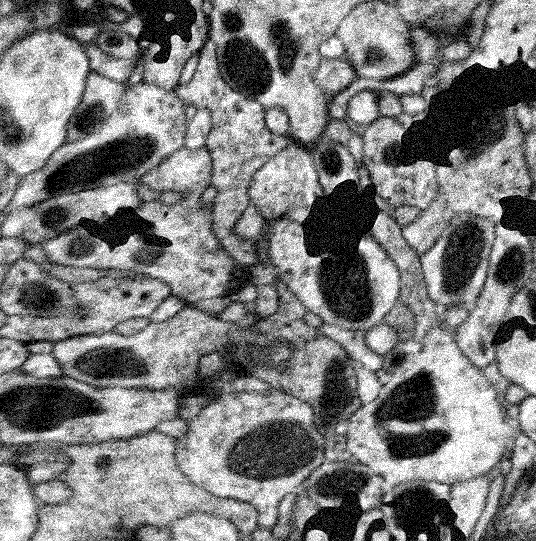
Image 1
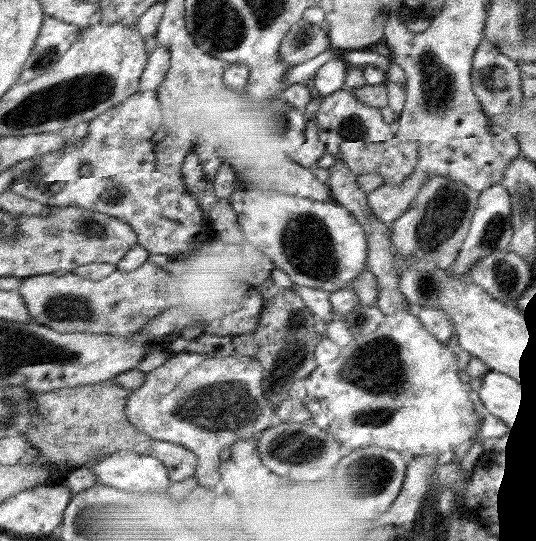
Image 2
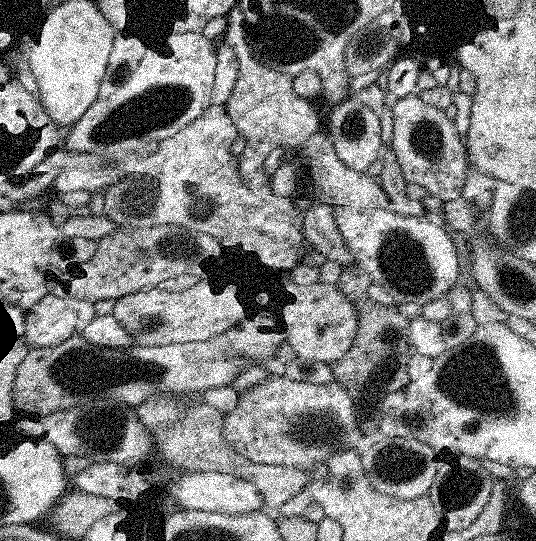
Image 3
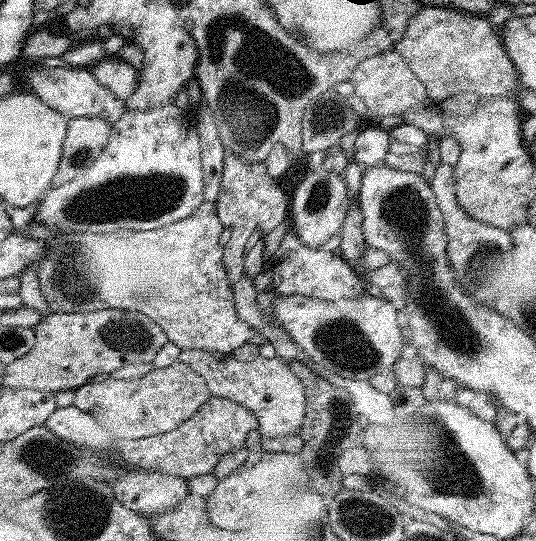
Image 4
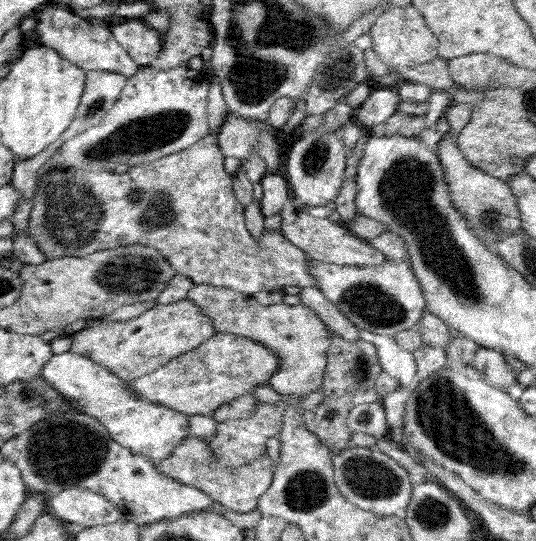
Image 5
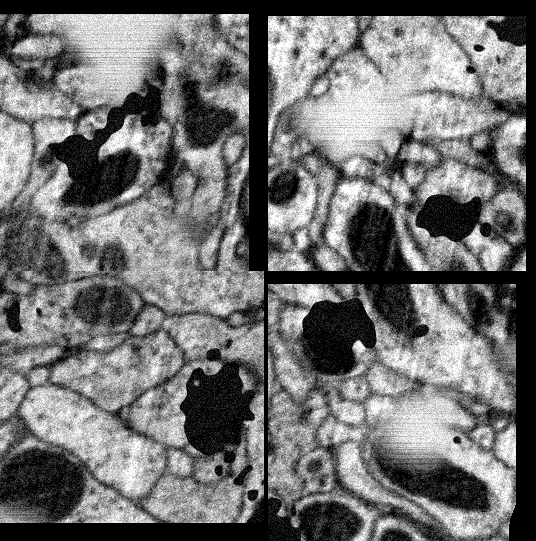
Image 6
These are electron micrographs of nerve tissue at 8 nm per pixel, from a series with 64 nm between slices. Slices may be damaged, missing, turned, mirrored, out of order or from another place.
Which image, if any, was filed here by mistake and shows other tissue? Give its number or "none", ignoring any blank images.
none

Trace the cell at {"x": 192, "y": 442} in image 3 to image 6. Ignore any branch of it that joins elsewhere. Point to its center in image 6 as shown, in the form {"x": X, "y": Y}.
{"x": 208, "y": 511}

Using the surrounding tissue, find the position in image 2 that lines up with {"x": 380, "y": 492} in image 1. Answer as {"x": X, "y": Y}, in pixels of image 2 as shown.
{"x": 328, "y": 462}

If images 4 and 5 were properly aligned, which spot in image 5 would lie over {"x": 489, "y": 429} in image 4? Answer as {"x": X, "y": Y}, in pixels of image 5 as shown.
{"x": 501, "y": 390}

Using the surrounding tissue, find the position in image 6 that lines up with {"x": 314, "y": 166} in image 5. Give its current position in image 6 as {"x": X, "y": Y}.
{"x": 283, "y": 199}

